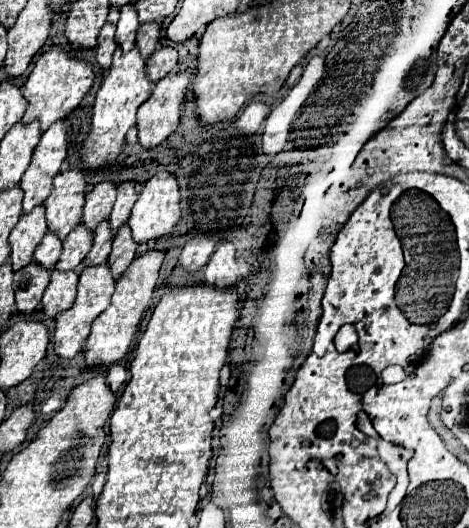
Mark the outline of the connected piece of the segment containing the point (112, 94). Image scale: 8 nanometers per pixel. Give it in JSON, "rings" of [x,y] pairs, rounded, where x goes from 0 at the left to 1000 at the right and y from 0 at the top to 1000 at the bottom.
{"rings":[[[249,89],[241,100],[241,123],[232,131],[232,142],[220,150],[215,169],[207,172],[203,199],[198,199],[194,248],[190,248],[190,259],[181,263],[181,282],[173,286],[190,320],[211,320],[254,294],[267,271],[267,252],[275,248],[275,241],[288,237],[292,203],[313,188],[326,165],[330,157],[313,146],[309,116],[301,112],[301,100],[292,97],[292,89],[284,89],[275,100],[262,100],[258,89]]]}

